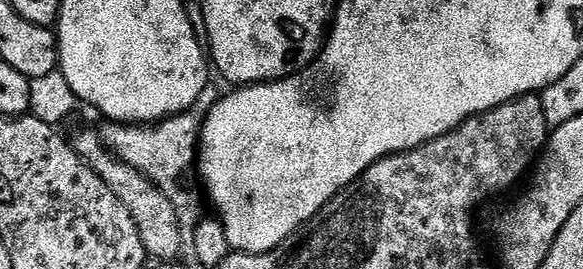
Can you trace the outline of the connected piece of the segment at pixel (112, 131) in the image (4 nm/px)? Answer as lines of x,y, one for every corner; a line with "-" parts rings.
213,86
205,88
203,94
199,94
199,98
186,112
159,120
152,126
105,122
99,128
101,140
120,160
127,162
127,166
133,166
135,170
139,170
139,174
155,182
155,186
159,186
159,190
163,190
163,194
171,198
171,202
175,205
175,214
179,218
179,230
183,234
185,250
191,249
195,230
202,220
203,212
197,209
197,196
191,189
185,188
184,180
192,172
194,175
195,165
199,160
201,131
205,125
205,119
219,99
219,92
216,92
215,88

